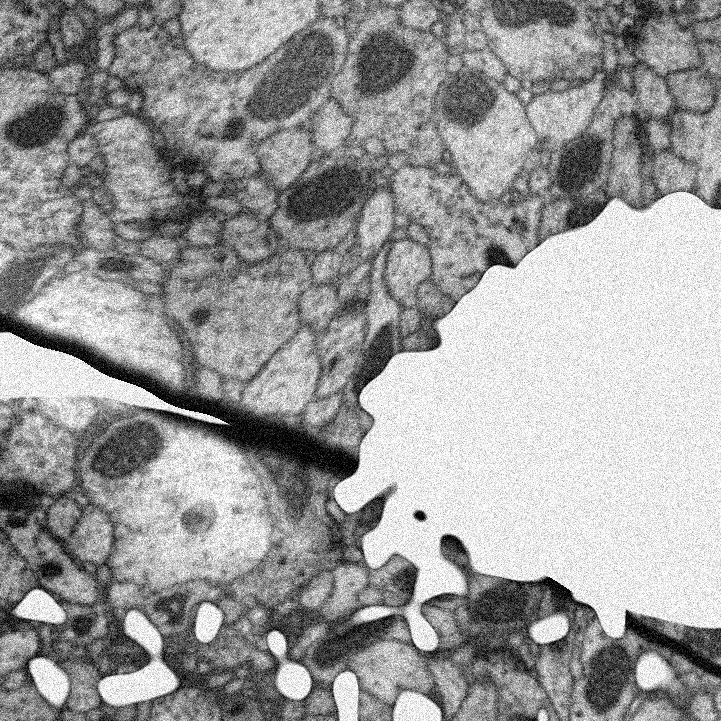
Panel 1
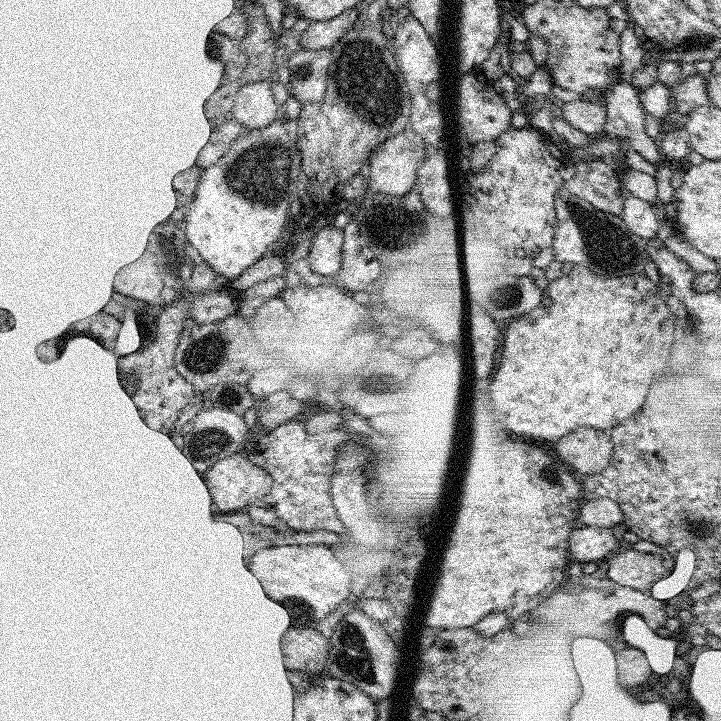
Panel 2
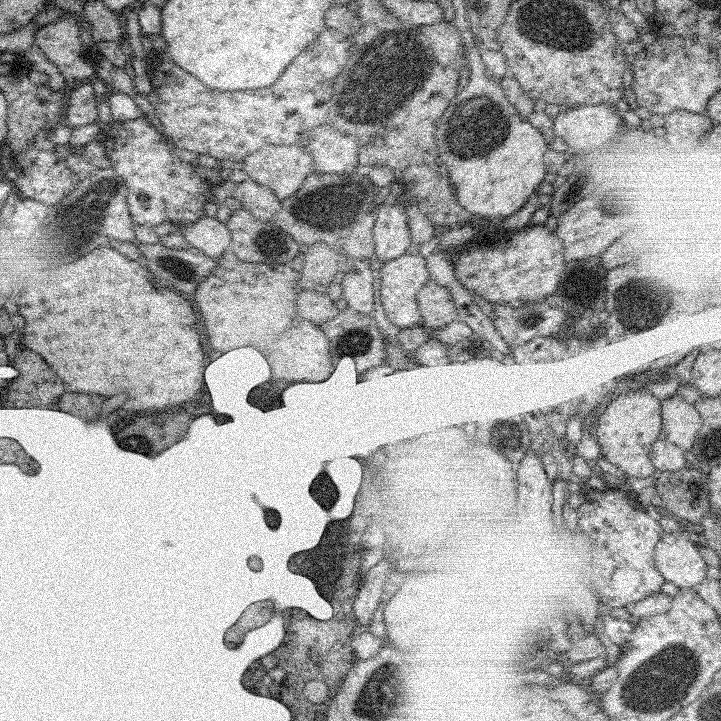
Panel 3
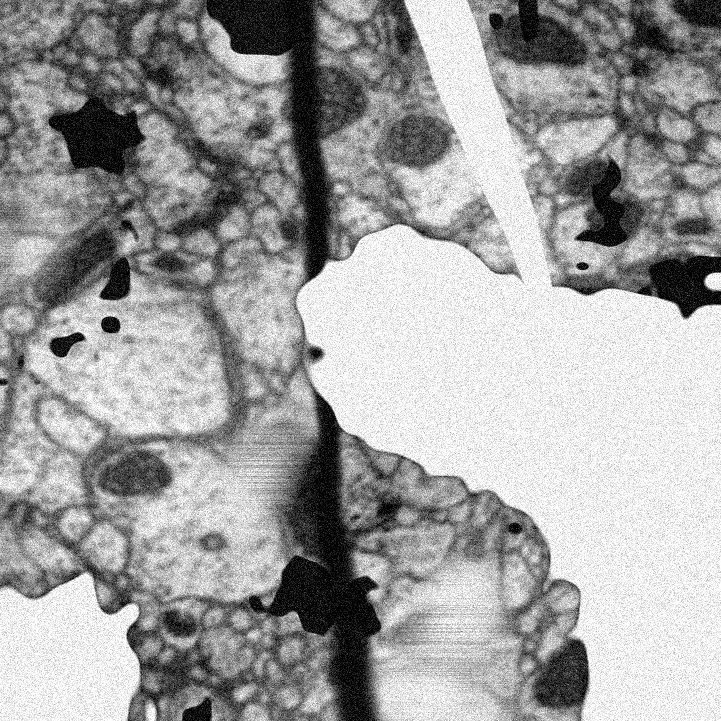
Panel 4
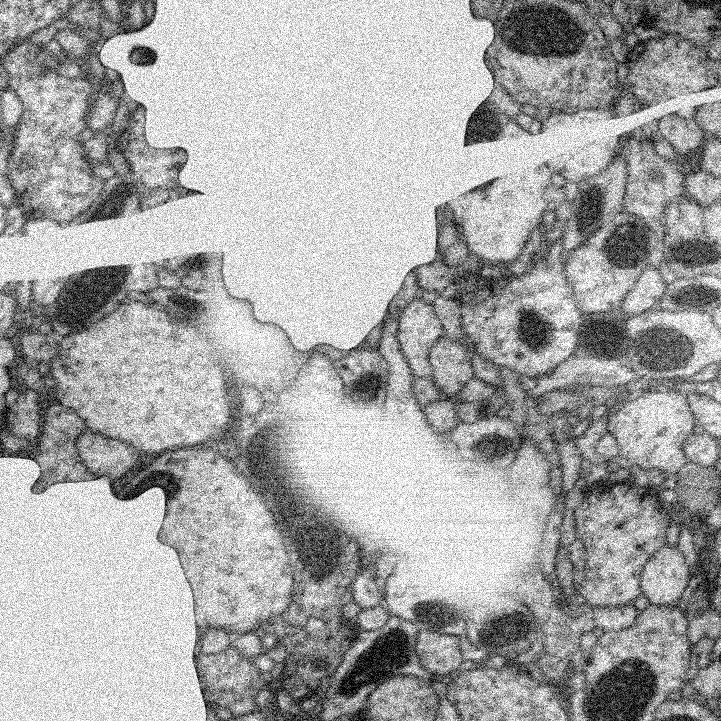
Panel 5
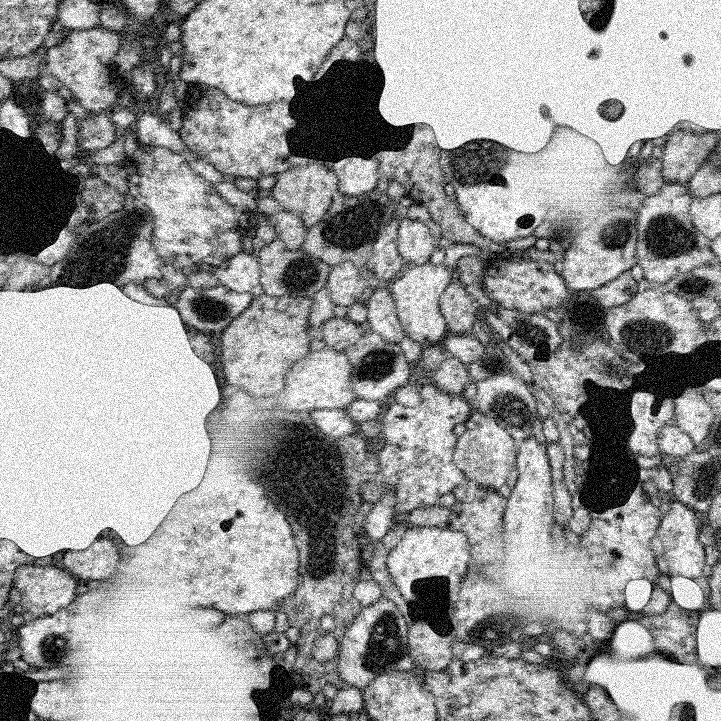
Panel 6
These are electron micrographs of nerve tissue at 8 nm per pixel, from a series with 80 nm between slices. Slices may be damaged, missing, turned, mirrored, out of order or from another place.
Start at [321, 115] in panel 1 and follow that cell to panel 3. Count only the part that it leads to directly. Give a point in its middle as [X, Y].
[333, 153]

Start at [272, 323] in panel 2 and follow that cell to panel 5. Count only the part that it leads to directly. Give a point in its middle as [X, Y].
[451, 367]

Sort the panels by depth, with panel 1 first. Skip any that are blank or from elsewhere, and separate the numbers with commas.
1, 4, 5, 3, 6, 2

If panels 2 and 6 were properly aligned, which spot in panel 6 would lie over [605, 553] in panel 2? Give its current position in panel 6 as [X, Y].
[81, 572]

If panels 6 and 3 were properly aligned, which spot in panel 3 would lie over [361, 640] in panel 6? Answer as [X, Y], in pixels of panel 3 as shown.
[362, 689]

